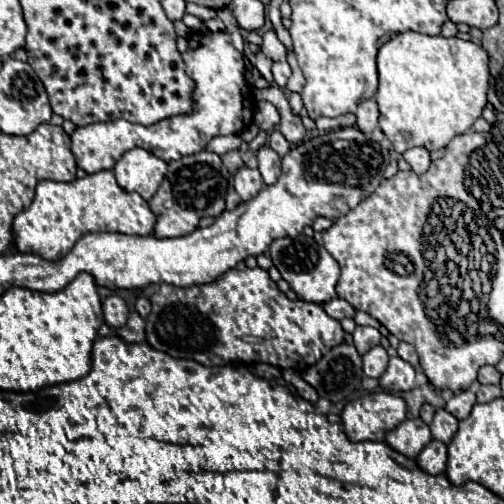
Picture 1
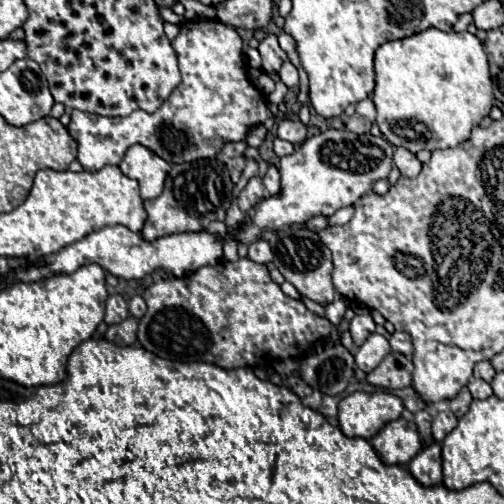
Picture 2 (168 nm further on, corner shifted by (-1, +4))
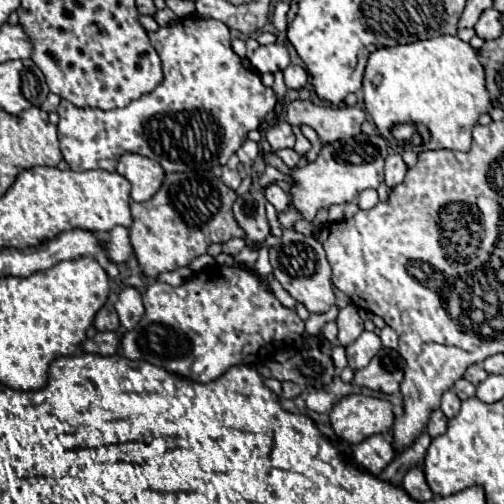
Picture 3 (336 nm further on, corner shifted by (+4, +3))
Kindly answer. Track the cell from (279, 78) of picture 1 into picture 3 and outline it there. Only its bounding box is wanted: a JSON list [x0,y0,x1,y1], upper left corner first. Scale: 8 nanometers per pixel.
[283,65,307,89]

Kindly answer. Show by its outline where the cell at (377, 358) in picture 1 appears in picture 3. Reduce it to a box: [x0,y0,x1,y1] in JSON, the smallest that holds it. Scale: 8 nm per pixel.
[347,331,381,371]

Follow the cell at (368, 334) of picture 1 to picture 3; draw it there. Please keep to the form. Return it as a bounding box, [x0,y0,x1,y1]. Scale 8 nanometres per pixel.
[337,305,365,347]

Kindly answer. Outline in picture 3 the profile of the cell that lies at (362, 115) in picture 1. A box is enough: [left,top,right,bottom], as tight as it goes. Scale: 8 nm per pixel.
[285,99,365,143]

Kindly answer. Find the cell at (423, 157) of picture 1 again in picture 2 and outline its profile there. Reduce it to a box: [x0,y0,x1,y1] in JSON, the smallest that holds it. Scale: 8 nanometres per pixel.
[394,148,422,178]

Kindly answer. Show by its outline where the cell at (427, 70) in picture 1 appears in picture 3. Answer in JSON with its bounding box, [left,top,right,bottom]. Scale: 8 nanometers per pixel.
[363,35,489,151]

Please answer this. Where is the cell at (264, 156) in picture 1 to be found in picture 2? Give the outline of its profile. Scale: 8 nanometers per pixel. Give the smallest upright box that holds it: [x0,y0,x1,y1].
[262,166,280,196]

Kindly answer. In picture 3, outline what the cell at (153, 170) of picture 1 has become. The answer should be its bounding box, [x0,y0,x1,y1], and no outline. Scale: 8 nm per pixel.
[117,153,163,201]

